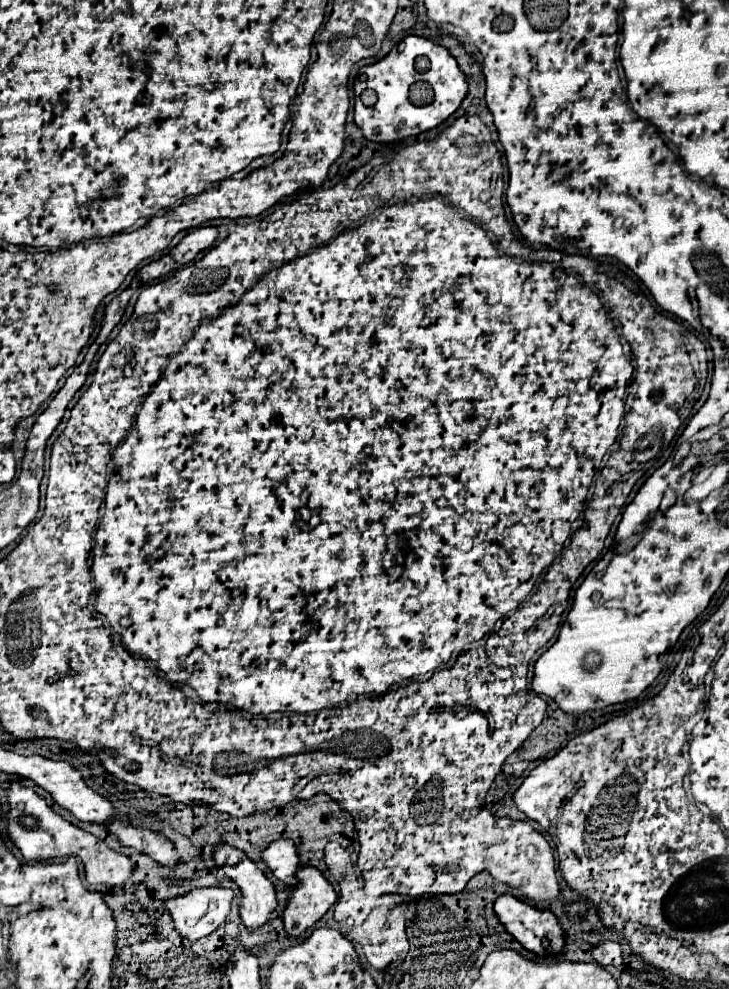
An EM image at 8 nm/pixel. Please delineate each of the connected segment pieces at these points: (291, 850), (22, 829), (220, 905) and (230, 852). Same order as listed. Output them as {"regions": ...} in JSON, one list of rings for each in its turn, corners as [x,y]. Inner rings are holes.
{"regions":[[[[291,839],[273,841],[273,843],[265,849],[263,859],[265,859],[267,867],[273,871],[273,875],[275,875],[279,881],[283,881],[283,883],[289,885],[289,887],[295,887],[295,885],[299,883],[297,871],[299,871],[299,867],[301,867],[301,861],[299,861],[295,843],[293,843]]],[[[13,783],[9,787],[9,805],[11,805],[11,811],[7,815],[7,821],[9,821],[7,831],[9,831],[11,841],[21,849],[21,853],[27,861],[77,857],[83,861],[85,877],[91,885],[115,887],[115,885],[123,885],[131,877],[133,865],[131,865],[131,859],[127,855],[121,855],[121,853],[109,849],[95,835],[65,821],[31,787],[25,787],[21,783]]],[[[223,887],[191,889],[187,895],[169,899],[165,907],[183,937],[205,937],[223,925],[233,897],[235,893]]],[[[219,845],[215,851],[213,851],[213,857],[215,857],[215,865],[219,867],[225,867],[225,873],[229,879],[233,879],[239,887],[241,887],[241,893],[243,893],[243,901],[241,901],[241,921],[243,925],[249,929],[249,931],[257,931],[261,929],[271,913],[275,911],[277,907],[277,897],[275,897],[275,887],[273,883],[265,877],[265,873],[255,865],[255,861],[251,861],[243,851],[235,849],[235,847],[229,847],[229,845]]]]}

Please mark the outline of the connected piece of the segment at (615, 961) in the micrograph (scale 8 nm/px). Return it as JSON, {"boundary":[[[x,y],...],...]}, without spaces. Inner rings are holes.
{"boundary":[[[603,941],[593,949],[593,959],[607,967],[607,965],[621,965],[623,963],[623,953],[621,945],[617,941]]]}

